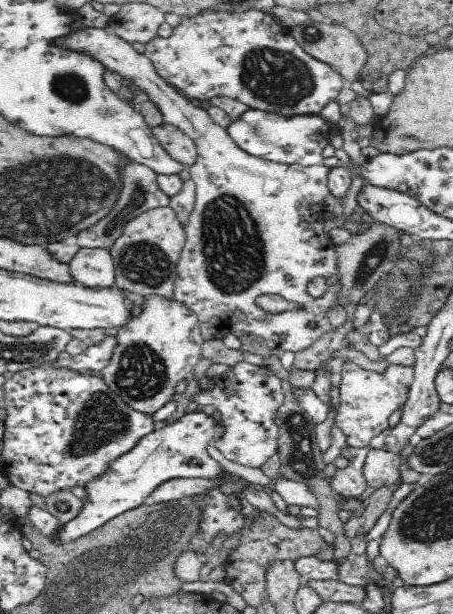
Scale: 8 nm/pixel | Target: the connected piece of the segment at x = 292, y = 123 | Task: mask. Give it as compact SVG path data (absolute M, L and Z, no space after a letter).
M248 107L226 126L228 135L245 152L261 159L301 166L322 165L323 150L339 136L340 127L327 122L321 113L283 115L275 111Z

